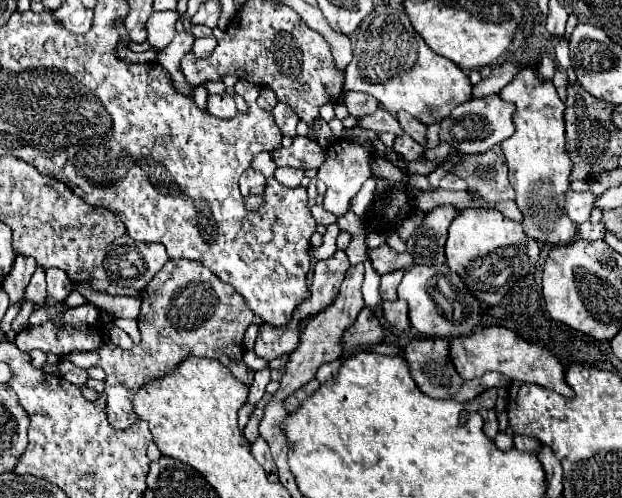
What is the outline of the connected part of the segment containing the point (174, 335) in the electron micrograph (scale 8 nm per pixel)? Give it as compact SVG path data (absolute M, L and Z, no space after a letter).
M174 260L166 262L166 268L150 280L150 284L142 290L142 310L136 318L142 340L130 350L122 350L116 344L104 344L98 354L96 352L72 352L60 356L60 360L70 360L78 368L100 366L106 372L106 414L108 422L116 430L124 430L132 426L138 418L132 410L132 396L136 390L150 378L158 378L168 374L176 364L180 364L186 356L208 356L222 362L230 374L242 384L250 386L254 370L244 364L244 332L250 324L262 326L262 320L230 288L210 272L202 268L202 264L194 264L194 260Z

